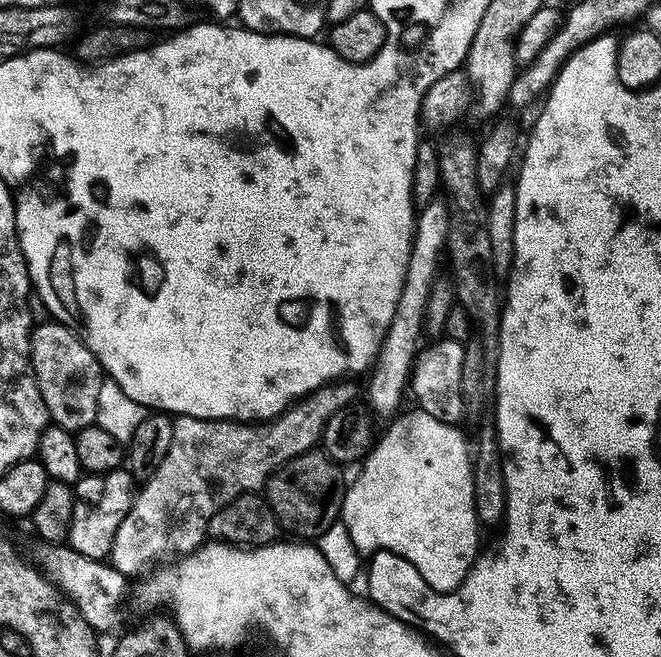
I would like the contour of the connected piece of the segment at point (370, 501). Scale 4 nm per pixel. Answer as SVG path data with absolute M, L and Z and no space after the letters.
M416 410L413 411L412 416L408 416L405 420L396 418L391 421L392 424L385 432L384 437L375 441L374 447L369 451L363 462L359 465L360 473L356 476L356 481L347 485L344 494L344 504L340 508L342 522L346 526L346 530L350 534L350 538L354 542L354 546L362 554L371 554L374 552L393 552L402 558L406 558L406 562L410 562L410 566L414 566L414 570L418 570L425 582L432 587L436 592L443 592L451 594L455 588L460 587L464 579L468 577L468 572L472 565L476 563L479 554L478 548L480 546L480 532L482 528L474 510L474 474L472 473L472 466L474 463L473 453L470 451L470 444L468 448L468 440L459 431L461 430L457 425L447 424L439 421L431 414Z

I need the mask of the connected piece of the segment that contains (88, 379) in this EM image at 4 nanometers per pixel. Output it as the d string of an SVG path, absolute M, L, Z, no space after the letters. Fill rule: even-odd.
M59 322L47 323L37 323L32 330L32 372L51 423L75 434L96 422L102 369L72 329Z

